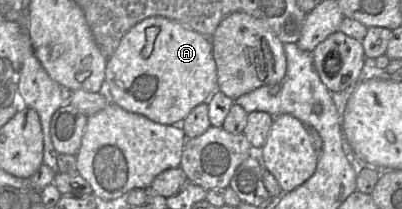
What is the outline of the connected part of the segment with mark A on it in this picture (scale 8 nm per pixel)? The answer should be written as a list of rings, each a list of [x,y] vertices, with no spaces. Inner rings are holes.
[[[147,17],[125,33],[113,55],[108,58],[105,86],[110,101],[121,108],[160,124],[180,125],[194,107],[207,102],[219,90],[211,39],[169,18]]]

